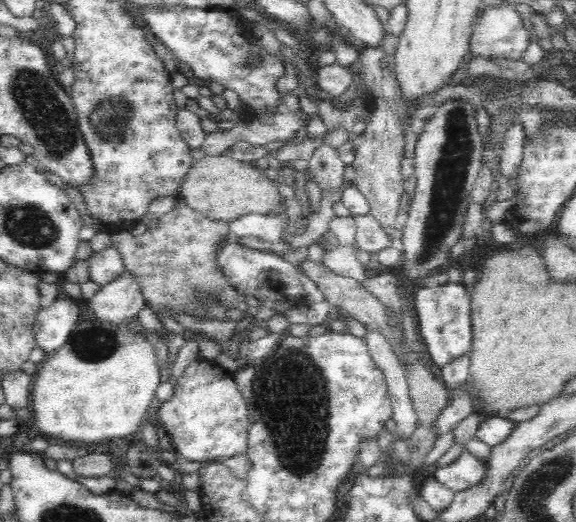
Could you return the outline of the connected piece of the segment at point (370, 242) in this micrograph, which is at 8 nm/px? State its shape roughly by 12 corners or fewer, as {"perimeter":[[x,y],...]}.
{"perimeter":[[372,214],[355,216],[356,245],[377,253],[391,247]]}

